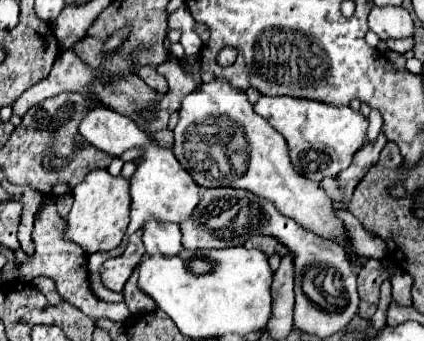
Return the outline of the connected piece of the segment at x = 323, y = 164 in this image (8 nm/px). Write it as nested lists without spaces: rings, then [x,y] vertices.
[[[261,96],[255,104],[255,112],[287,140],[295,170],[313,182],[321,182],[325,176],[337,176],[367,142],[369,120],[351,106],[333,106],[293,96]]]

